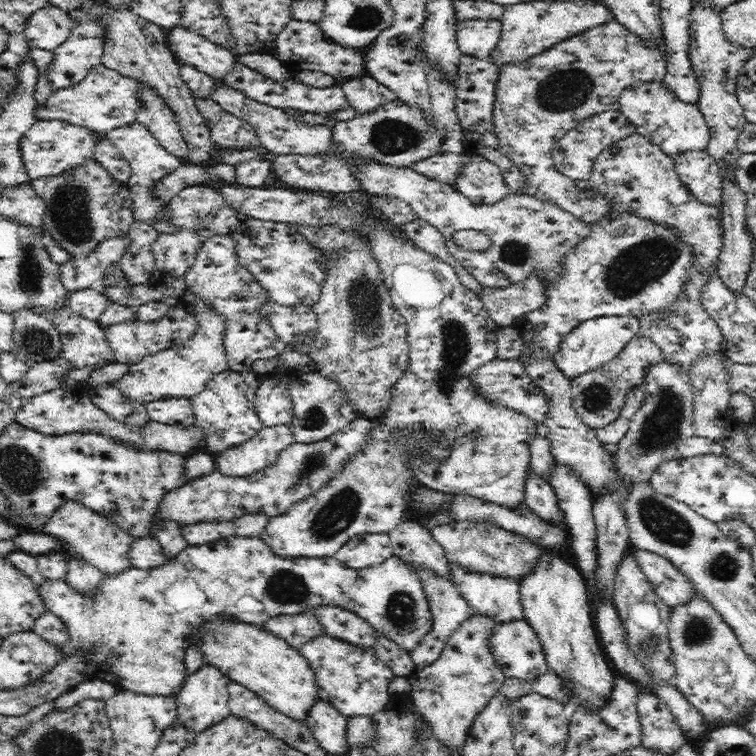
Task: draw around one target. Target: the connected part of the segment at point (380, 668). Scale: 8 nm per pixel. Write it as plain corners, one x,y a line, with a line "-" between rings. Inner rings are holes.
324,636
307,642
300,650
316,673
327,701
344,717
372,717
389,702
393,670
384,664
374,647
352,644
339,637

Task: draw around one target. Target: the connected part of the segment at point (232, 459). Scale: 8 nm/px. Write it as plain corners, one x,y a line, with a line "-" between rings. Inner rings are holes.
290,422
263,425
250,440
218,455
219,469
230,476
246,476
274,464
280,452
295,441

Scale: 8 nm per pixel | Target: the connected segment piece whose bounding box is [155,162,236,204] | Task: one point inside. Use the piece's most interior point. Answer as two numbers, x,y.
186,174

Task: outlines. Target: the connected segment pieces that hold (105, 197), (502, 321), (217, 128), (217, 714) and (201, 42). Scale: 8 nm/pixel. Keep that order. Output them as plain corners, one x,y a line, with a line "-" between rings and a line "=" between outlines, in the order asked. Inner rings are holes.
88,156
60,174
31,182
45,207
43,234
70,258
82,259
96,252
108,240
126,240
135,219
131,212
128,187
116,180
100,161
=
536,276
504,289
483,289
482,297
489,315
500,327
512,325
548,302
547,288
=
213,98
198,99
197,107
209,128
213,142
222,148
259,147
256,133
252,126
241,118
226,112
=
205,661
198,669
189,674
184,681
183,688
175,696
180,721
194,729
196,733
209,725
223,720
231,714
229,710
229,689
231,678
211,661
=
182,24
164,29
164,32
166,45
176,60
209,74
218,82
232,68
237,57

